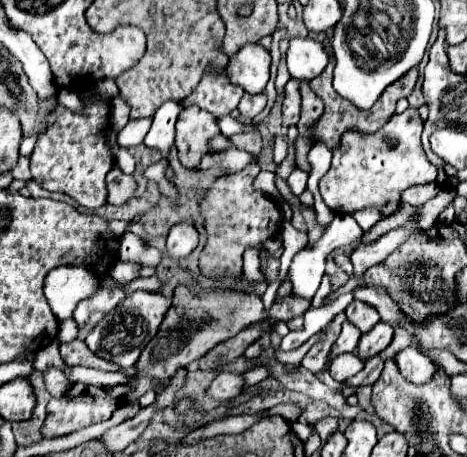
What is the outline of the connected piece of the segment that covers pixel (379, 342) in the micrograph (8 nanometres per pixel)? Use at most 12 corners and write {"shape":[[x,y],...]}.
{"shape":[[378,322],[362,334],[356,354],[362,360],[390,344],[390,324]]}

